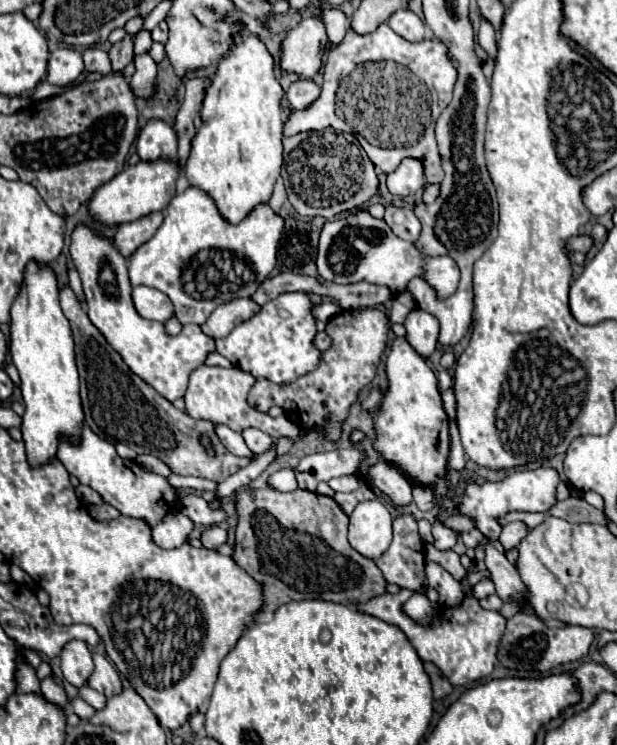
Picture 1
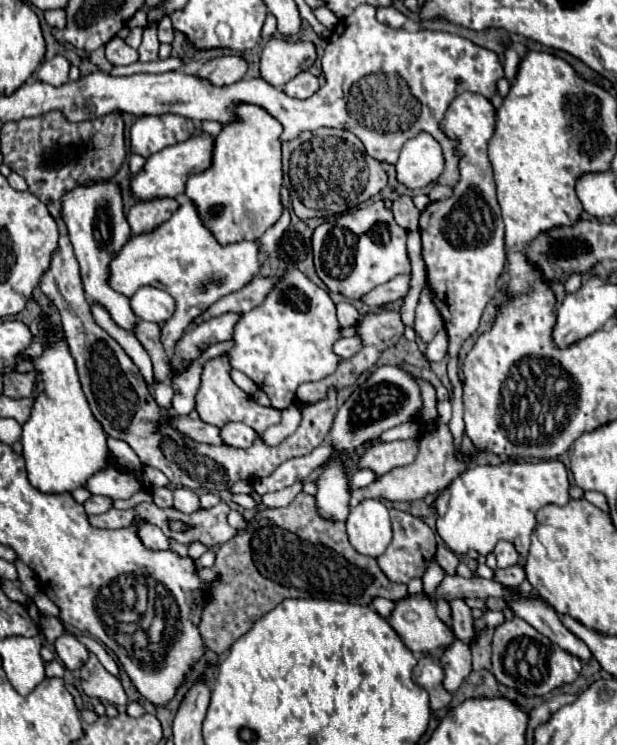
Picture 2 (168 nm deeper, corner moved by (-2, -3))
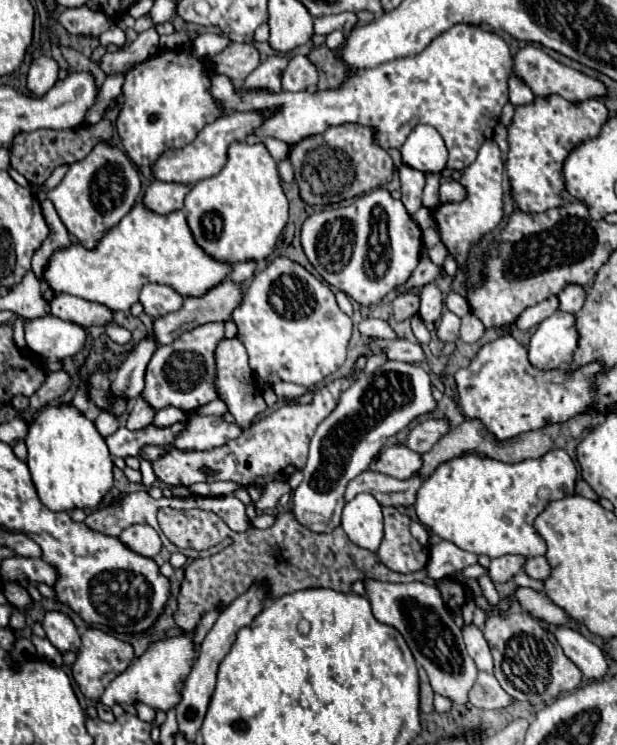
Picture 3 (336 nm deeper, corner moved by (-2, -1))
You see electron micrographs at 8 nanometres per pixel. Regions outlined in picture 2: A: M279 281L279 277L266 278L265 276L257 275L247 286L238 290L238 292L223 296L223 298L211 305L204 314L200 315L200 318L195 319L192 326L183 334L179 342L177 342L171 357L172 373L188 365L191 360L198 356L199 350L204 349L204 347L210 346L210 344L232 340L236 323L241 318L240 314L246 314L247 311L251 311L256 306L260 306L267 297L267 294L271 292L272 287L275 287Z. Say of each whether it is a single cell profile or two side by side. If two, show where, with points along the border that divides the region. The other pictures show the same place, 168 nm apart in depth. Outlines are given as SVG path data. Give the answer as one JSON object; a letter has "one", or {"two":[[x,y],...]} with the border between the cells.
{"A":{"two":[[239,315],[235,312],[225,312],[193,324]]}}

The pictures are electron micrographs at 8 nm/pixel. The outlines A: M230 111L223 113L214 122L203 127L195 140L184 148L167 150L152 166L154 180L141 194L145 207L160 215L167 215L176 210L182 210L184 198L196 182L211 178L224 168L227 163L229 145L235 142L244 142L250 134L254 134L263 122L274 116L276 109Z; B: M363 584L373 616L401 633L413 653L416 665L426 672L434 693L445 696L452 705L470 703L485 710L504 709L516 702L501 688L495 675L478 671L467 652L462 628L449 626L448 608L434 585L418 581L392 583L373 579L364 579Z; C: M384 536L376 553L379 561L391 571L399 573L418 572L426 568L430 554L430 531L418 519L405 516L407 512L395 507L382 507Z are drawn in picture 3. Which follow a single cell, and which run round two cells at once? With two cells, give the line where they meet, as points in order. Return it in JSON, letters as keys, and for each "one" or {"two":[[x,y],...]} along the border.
{"A":{"two":[[154,179],[186,183],[189,187]]},"B":{"two":[[478,671],[474,684],[467,692],[468,702]]},"C":{"two":[[411,518],[408,523],[408,530],[422,544],[428,546]]}}

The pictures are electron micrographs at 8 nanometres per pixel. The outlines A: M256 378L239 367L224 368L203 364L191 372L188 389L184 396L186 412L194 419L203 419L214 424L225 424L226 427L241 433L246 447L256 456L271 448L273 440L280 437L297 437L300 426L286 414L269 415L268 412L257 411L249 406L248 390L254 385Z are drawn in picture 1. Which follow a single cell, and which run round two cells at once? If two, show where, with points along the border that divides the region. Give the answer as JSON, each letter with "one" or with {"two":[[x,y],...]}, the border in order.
{"A":{"two":[[241,433],[246,427],[253,426],[262,430],[273,439]]}}

